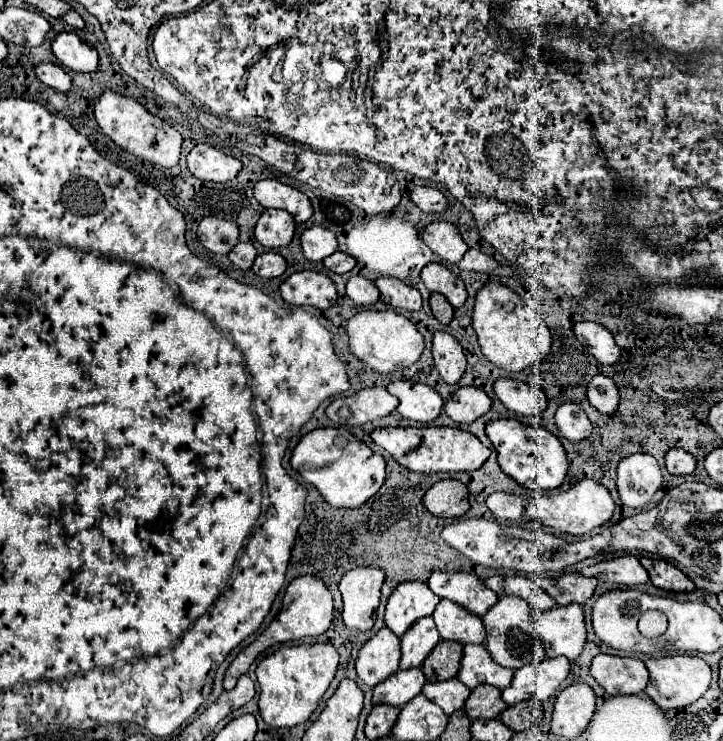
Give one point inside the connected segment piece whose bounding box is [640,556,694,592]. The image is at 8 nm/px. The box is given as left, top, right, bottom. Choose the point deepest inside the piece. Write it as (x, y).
(662, 574)

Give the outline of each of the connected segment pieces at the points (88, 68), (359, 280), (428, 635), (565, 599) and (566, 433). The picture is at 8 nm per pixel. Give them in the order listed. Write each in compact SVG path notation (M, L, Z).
M62 32L52 42L54 56L74 72L96 72L98 52L82 42L74 32Z
M352 276L346 284L346 294L356 306L372 306L378 300L378 290L374 284L362 276Z
M424 616L418 622L414 622L400 638L402 646L402 658L400 658L400 668L414 668L422 666L424 658L432 652L432 648L440 642L436 624L432 616Z
M574 572L574 574L564 574L560 578L542 578L542 580L538 580L538 584L560 606L566 606L570 602L584 604L594 594L598 580L596 578L586 578L578 572Z
M574 402L562 404L556 410L556 424L558 424L560 434L572 442L580 442L588 438L592 432L592 424L586 412L582 410L580 404L574 404Z

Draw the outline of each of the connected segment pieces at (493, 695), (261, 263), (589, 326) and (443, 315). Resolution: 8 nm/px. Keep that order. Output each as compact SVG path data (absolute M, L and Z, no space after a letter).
M480 684L478 688L474 688L472 694L468 696L466 704L464 704L466 714L472 720L496 718L506 708L508 708L508 704L504 704L502 692L498 688L494 688L494 686L488 686L488 684Z
M266 252L266 254L260 254L256 260L254 260L254 266L252 270L262 276L262 278L276 278L280 274L284 274L286 270L286 260L276 254L276 252Z
M578 322L578 324L574 324L574 334L584 346L588 346L590 354L600 364L612 366L620 360L620 348L604 326L600 326L596 322Z
M432 294L430 296L430 308L432 314L442 322L442 324L450 324L452 322L452 304L448 304L448 300L442 294Z

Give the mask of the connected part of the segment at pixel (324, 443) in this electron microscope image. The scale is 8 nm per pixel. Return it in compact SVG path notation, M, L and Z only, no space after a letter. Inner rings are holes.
M316 428L302 436L296 448L292 450L290 466L306 482L316 486L322 498L336 508L362 506L370 496L380 490L386 476L384 458L344 428Z

